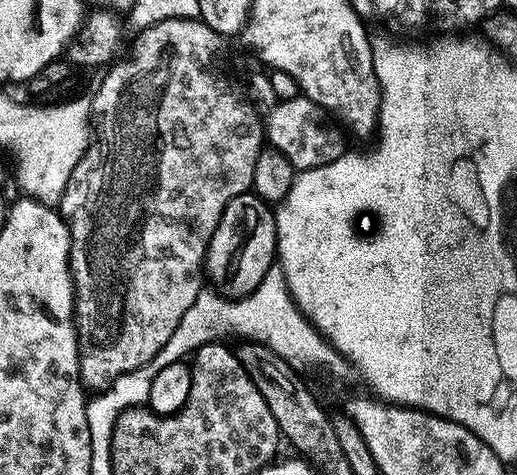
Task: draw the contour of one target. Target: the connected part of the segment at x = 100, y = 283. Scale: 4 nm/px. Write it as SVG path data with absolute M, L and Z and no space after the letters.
M199 18L160 21L148 28L139 29L135 35L132 53L125 60L117 59L103 73L104 81L96 96L91 97L94 135L86 154L78 166L74 166L70 182L58 205L58 211L70 230L68 269L72 271L74 319L76 336L80 340L80 382L88 390L103 390L114 382L114 378L122 378L122 374L130 374L130 370L139 370L143 364L150 362L150 358L154 358L154 354L158 354L158 350L162 350L162 346L166 346L166 342L170 342L170 334L178 330L182 314L190 310L190 305L205 287L210 238L229 202L252 188L254 162L258 162L260 149L266 144L266 128L261 113L255 103L245 93L244 97L239 86L232 81L232 72L228 69L229 41L225 36L210 30L210 26L206 26Z

